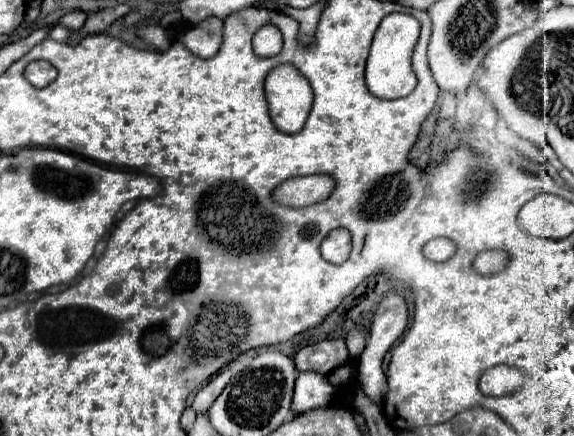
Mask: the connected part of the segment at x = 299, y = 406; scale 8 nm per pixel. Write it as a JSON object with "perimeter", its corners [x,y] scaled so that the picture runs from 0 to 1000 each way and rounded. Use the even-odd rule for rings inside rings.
{"perimeter":[[[523,853],[516,867],[512,913],[509,913],[509,945],[526,950],[544,936],[575,931],[585,890],[575,881],[571,858],[557,853]]]}

